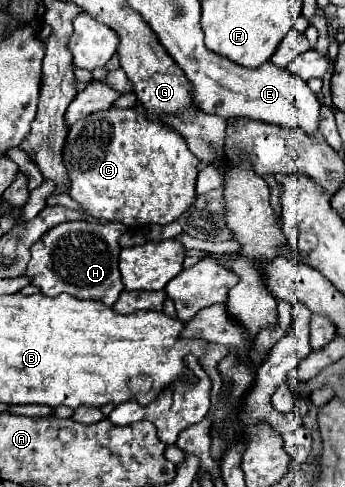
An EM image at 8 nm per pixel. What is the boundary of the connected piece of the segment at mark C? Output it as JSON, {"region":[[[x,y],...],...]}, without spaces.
{"region":[[[112,106],[108,110],[94,112],[74,126],[70,126],[66,144],[62,148],[64,166],[70,178],[68,194],[94,218],[120,222],[124,226],[142,226],[142,224],[170,224],[182,212],[190,208],[196,198],[196,176],[200,170],[198,158],[188,150],[182,136],[160,120],[148,118],[144,112],[134,108]]]}

